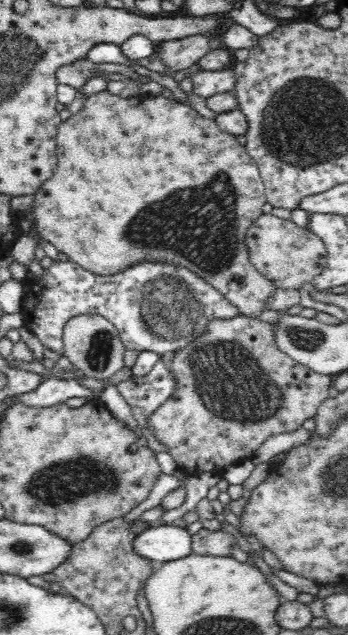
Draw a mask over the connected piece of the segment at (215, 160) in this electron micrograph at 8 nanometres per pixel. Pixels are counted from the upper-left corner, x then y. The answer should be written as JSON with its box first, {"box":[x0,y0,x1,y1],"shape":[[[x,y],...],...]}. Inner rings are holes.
{"box":[25,90,277,318],"shape":[[[106,90],[86,98],[84,108],[60,125],[55,140],[57,145],[56,169],[51,179],[44,181],[41,189],[38,189],[32,207],[25,214],[32,221],[33,235],[38,240],[48,240],[59,252],[68,255],[70,261],[96,274],[114,275],[130,266],[138,265],[141,261],[180,265],[188,268],[196,276],[212,285],[212,288],[222,293],[230,303],[238,307],[242,315],[256,318],[266,311],[266,301],[274,295],[277,287],[274,286],[272,280],[262,276],[262,273],[254,267],[248,258],[248,246],[246,246],[245,239],[250,225],[263,214],[262,206],[266,205],[267,198],[258,166],[246,148],[236,140],[236,136],[225,133],[214,120],[205,119],[188,104],[172,99],[165,100],[162,96],[151,97],[143,94],[119,97]],[[166,201],[172,207],[172,211],[146,211],[146,219],[138,219],[144,215],[142,209],[148,209],[156,203],[160,205]]]}

